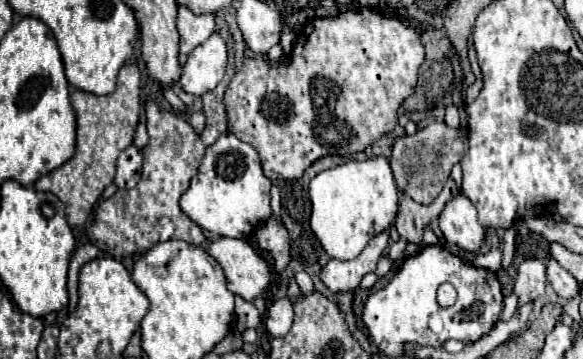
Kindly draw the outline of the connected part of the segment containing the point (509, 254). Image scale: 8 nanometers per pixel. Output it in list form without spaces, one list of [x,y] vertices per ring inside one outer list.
[[[505,230],[503,236],[503,257],[501,267],[508,268],[514,259],[515,254],[515,232],[513,230]]]

